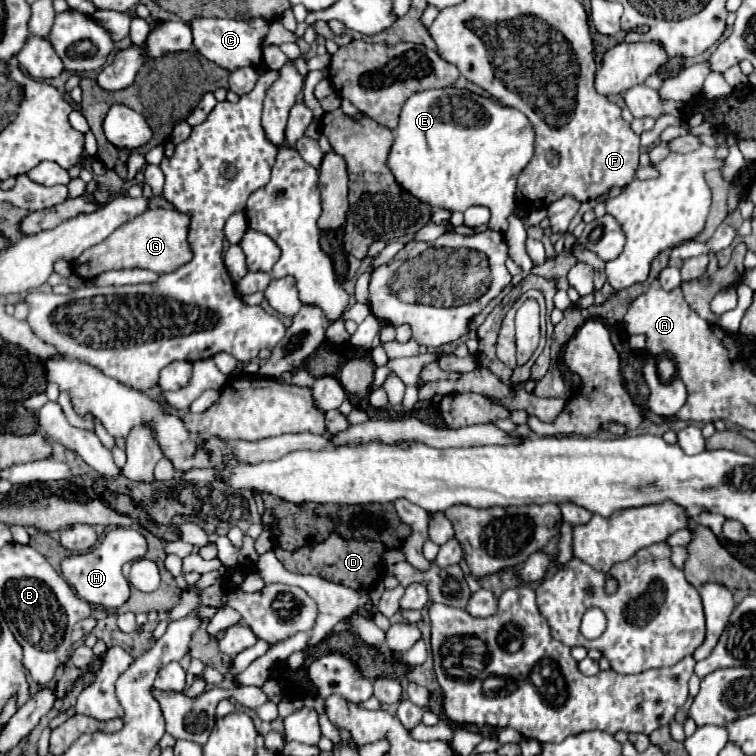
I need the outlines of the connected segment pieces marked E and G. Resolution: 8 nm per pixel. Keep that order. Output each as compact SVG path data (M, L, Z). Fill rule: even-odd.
M453 86L441 90L423 90L413 94L401 108L387 166L393 172L395 182L405 192L411 192L411 196L423 200L423 204L431 204L431 208L465 212L469 206L487 206L491 210L489 228L505 234L509 228L507 218L515 210L517 176L533 158L533 138L533 126L527 116L515 108L501 106L497 100Z
M145 210L135 220L119 226L111 236L107 236L101 244L89 248L79 258L73 260L73 266L85 264L85 280L93 280L107 270L121 270L121 268L147 268L157 274L173 272L179 266L187 264L193 254L187 244L187 230L189 230L189 216L179 210Z

